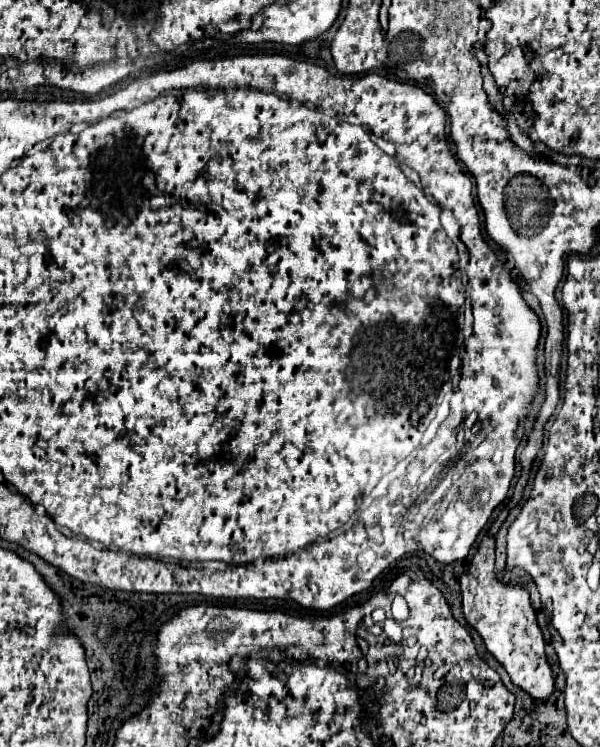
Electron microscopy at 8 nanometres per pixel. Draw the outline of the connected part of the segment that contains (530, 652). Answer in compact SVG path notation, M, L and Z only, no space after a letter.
M502 518L488 530L486 540L478 544L478 550L470 562L462 580L462 611L466 622L482 636L486 650L504 666L510 680L532 696L534 702L546 704L554 692L554 672L546 660L544 636L536 622L536 612L530 604L528 590L524 586L508 586L496 578L494 572L494 534Z

